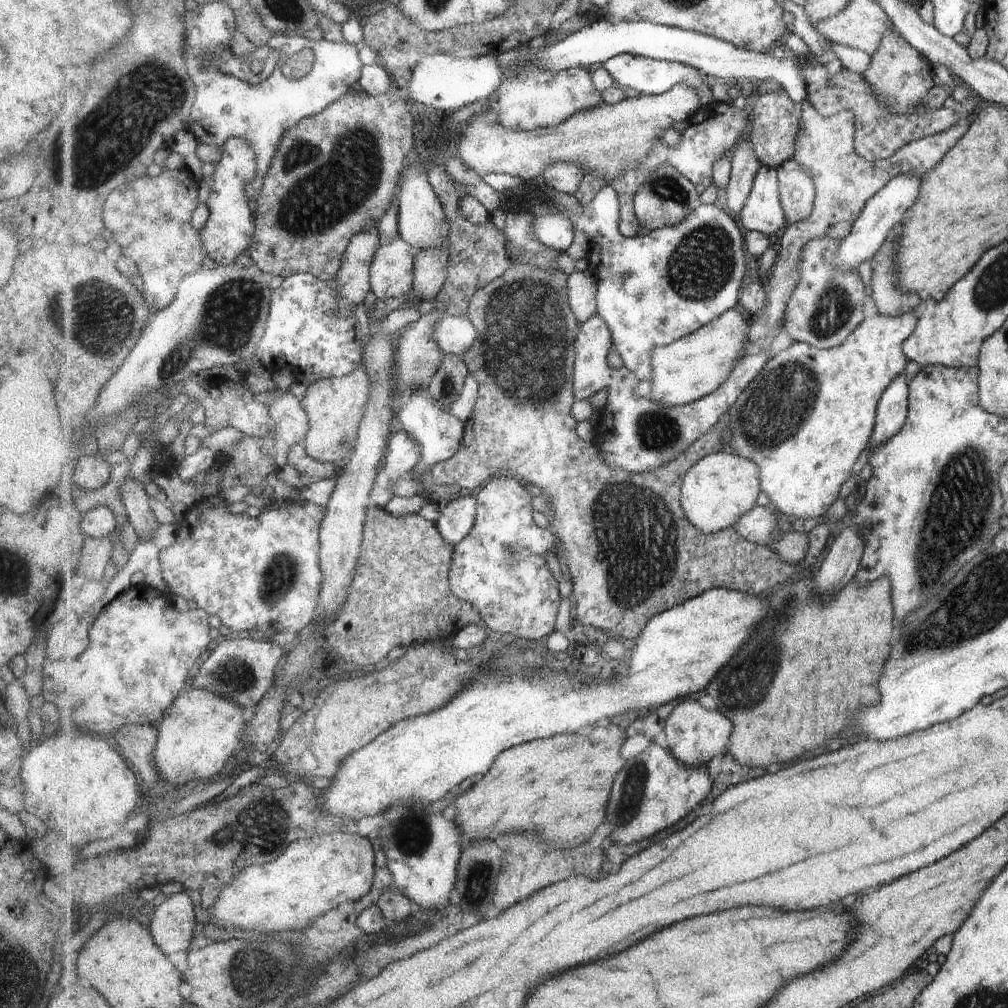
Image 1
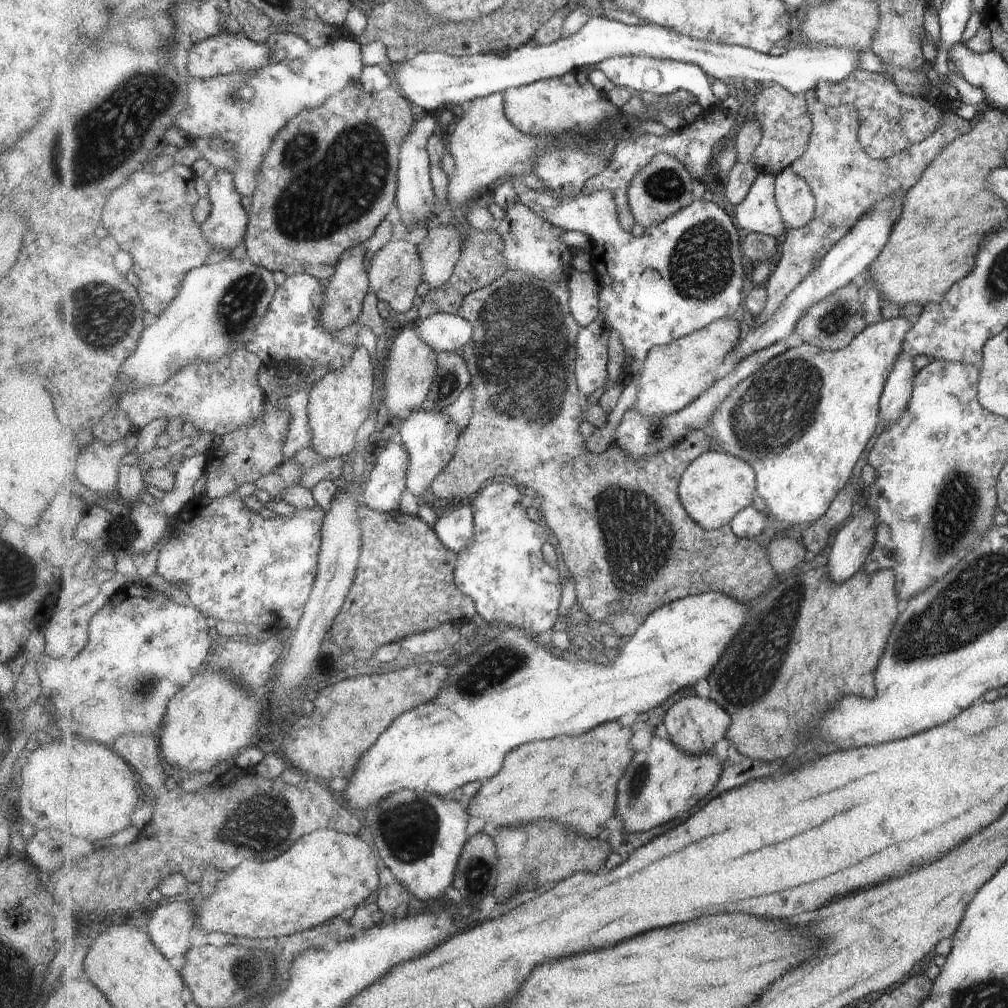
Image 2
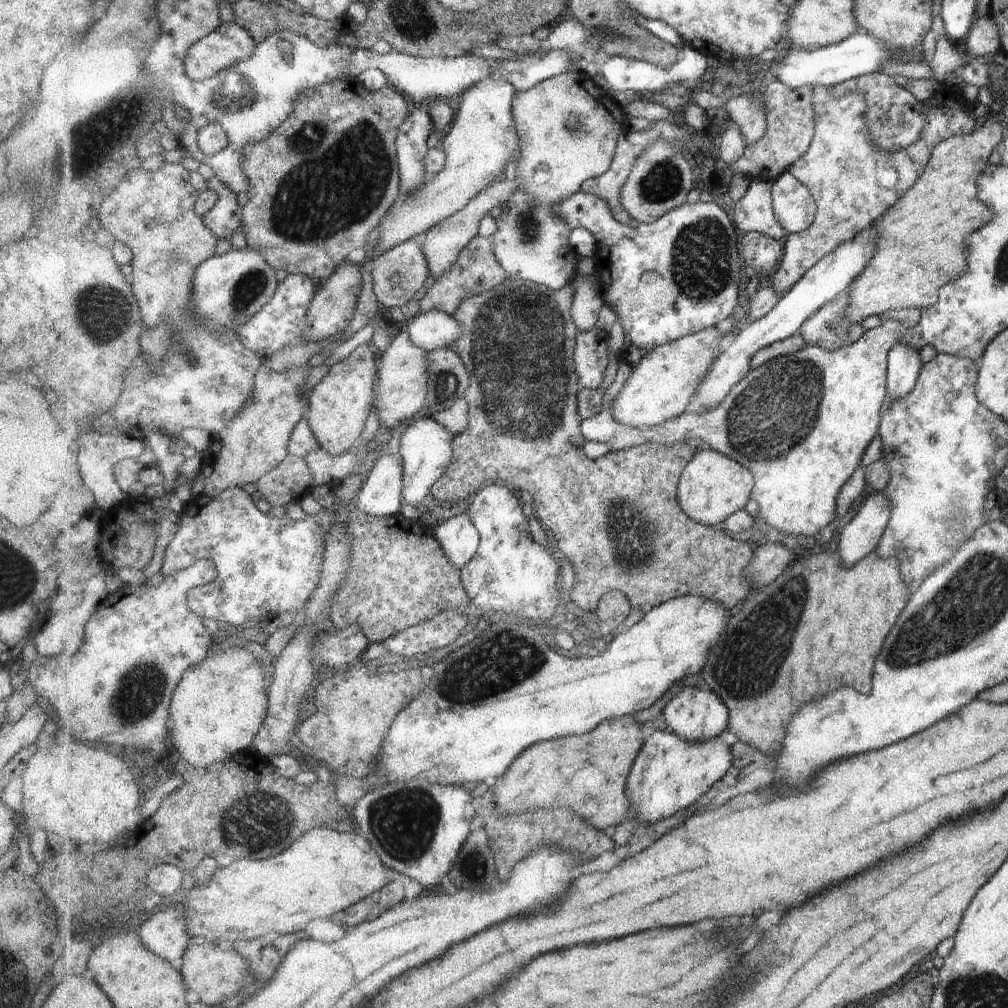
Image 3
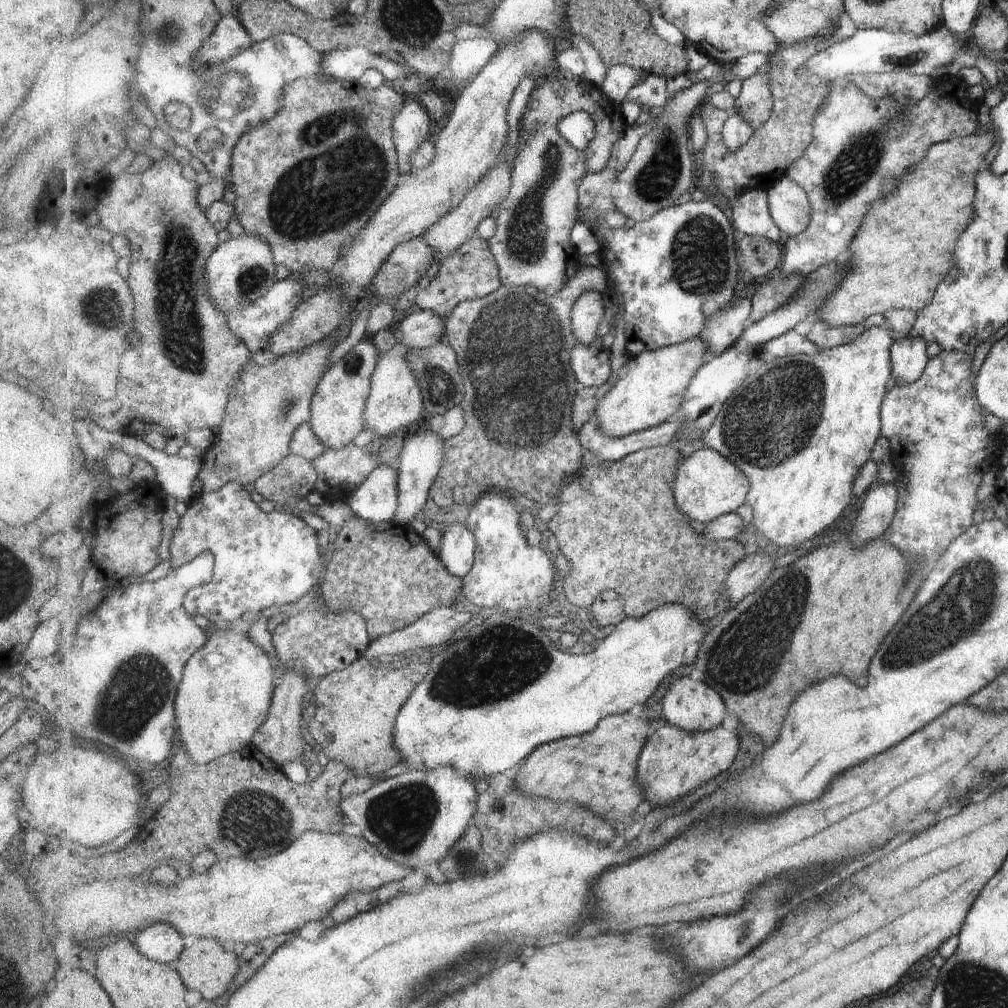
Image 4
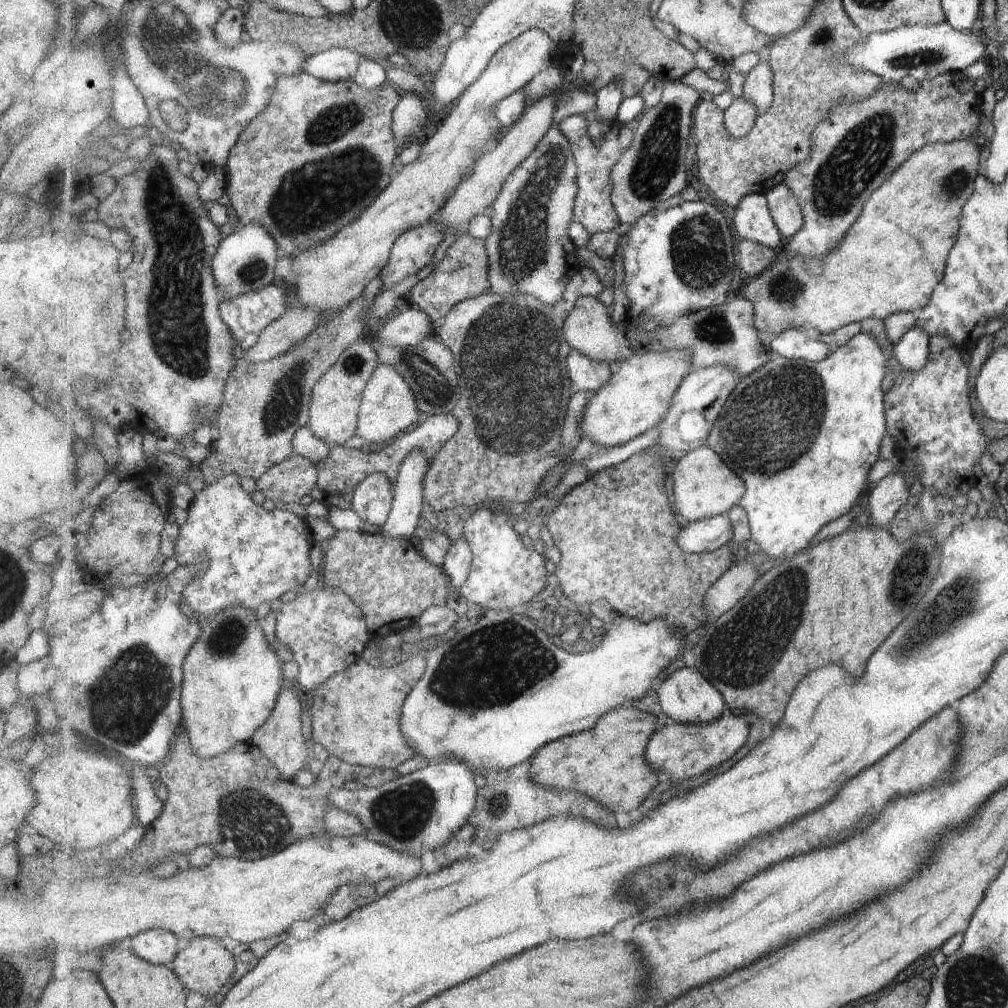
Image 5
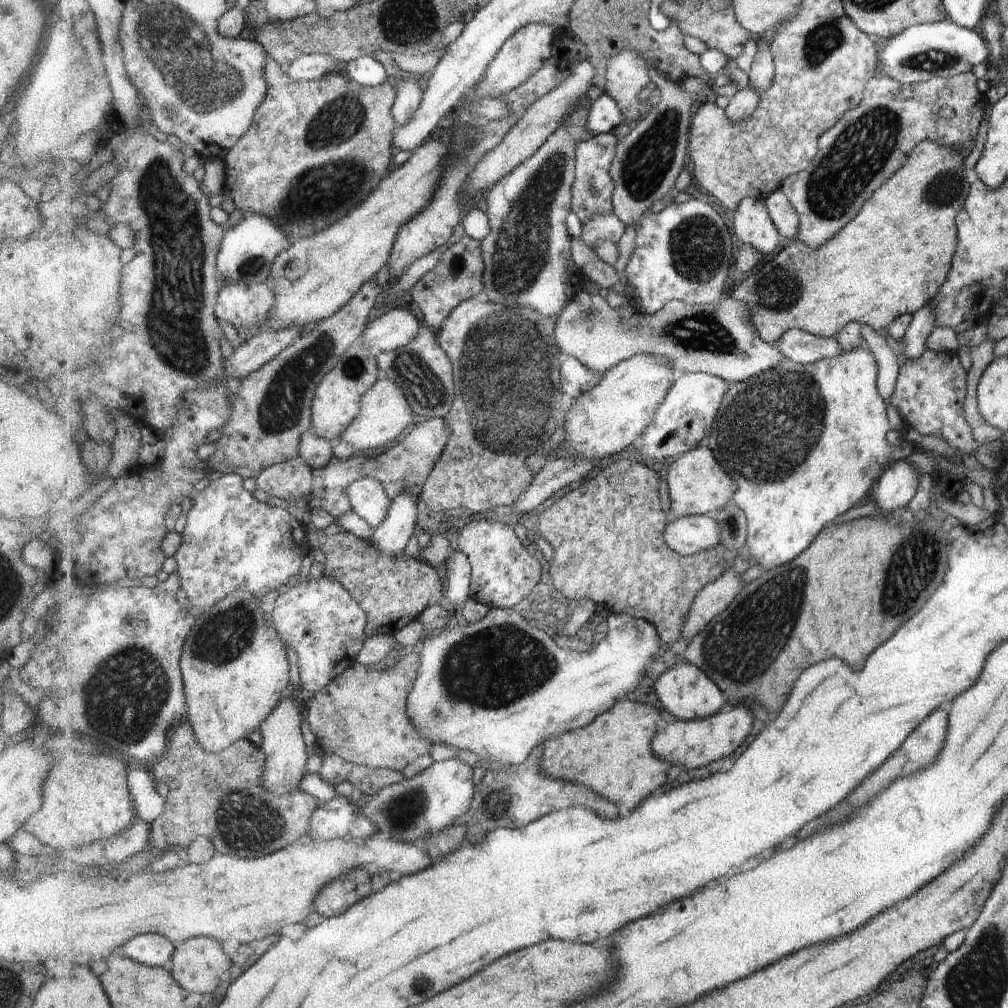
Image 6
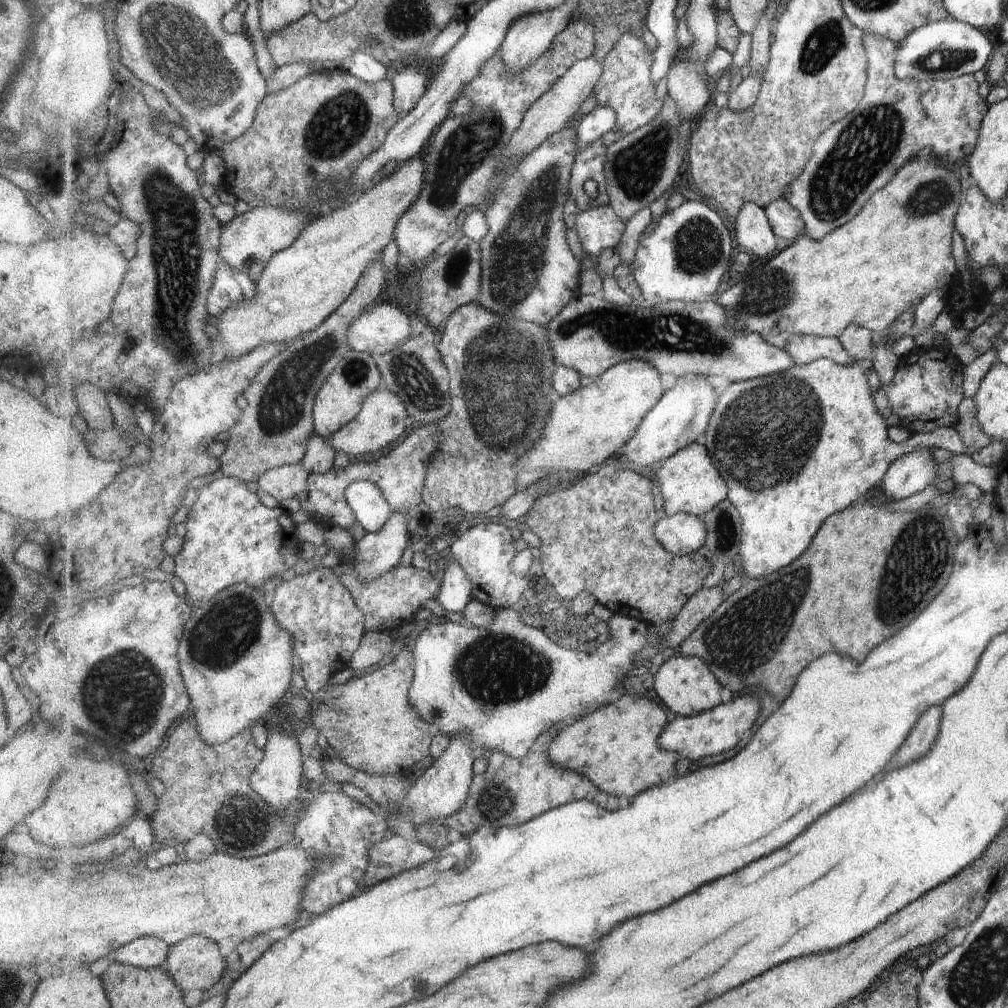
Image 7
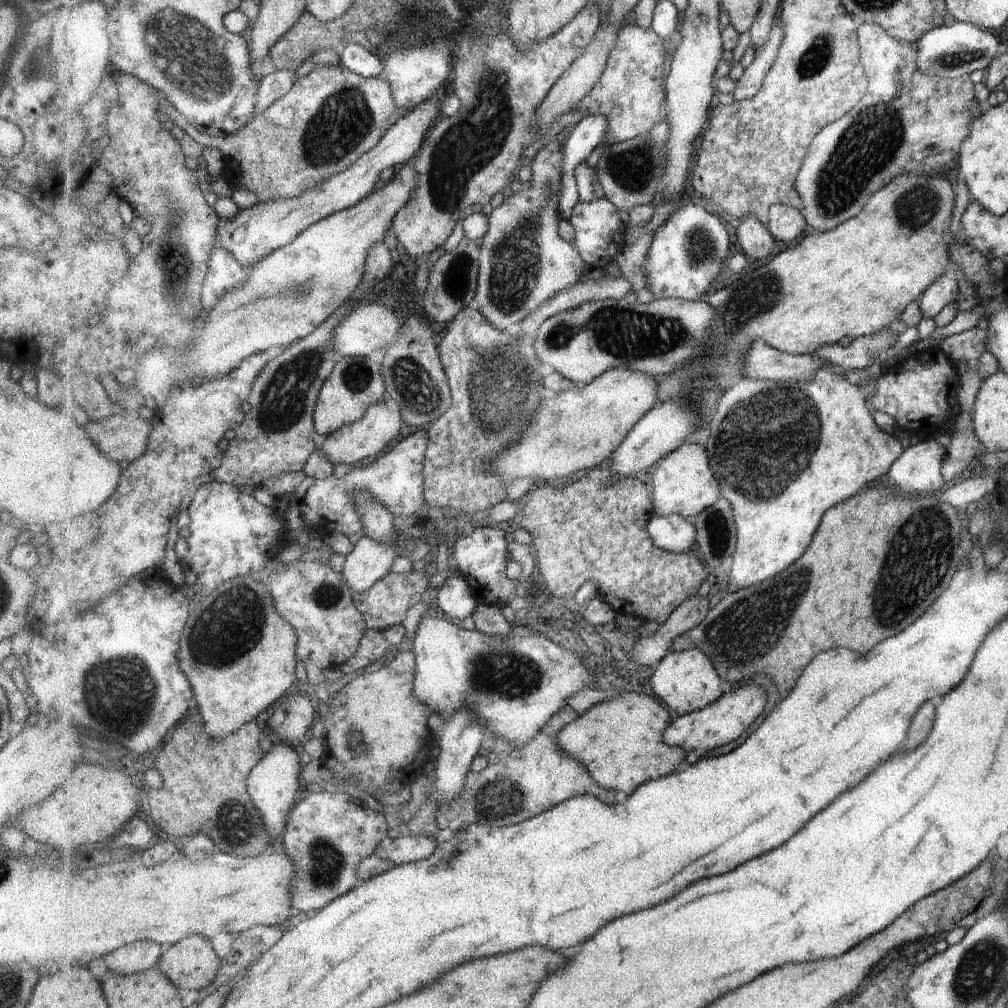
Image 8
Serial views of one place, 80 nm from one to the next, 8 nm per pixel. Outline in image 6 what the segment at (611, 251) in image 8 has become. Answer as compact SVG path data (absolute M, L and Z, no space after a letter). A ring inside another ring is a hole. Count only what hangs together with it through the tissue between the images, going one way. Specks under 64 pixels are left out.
M597 215L595 219L584 223L582 239L593 247L597 240L611 240L615 244L623 238L626 224L616 215Z

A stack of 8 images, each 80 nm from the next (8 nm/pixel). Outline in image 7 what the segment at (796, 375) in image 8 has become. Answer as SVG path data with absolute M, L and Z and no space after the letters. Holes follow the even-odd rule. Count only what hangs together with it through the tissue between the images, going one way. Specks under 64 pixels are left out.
M579 294L546 327L557 367L565 365L578 370L587 382L600 377L615 365L635 359L651 362L661 374L727 376L733 383L784 373L795 365L785 349L769 344L759 333L736 331L727 320L727 309L715 300L704 303L669 301L645 310L645 307L633 303L616 306L600 294Z

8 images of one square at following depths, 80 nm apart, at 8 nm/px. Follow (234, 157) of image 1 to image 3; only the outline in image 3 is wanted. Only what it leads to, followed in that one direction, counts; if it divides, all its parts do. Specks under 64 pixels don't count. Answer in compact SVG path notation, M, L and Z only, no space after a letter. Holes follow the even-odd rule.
M217 175L207 182L217 193L218 201L204 216L205 224L219 240L229 240L239 228L242 228L244 208L237 202L236 193Z

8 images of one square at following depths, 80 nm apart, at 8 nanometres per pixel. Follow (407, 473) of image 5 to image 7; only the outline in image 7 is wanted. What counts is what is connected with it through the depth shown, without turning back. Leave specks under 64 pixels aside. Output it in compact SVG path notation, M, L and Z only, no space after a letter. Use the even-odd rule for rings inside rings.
M394 511L379 532L369 533L356 543L356 567L364 581L379 578L401 564L405 548L414 539L408 527L408 516Z

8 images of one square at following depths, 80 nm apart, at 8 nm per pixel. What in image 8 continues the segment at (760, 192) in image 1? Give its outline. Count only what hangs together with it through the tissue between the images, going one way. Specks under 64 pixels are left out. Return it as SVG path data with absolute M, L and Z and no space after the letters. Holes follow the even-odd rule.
M755 213L742 218L737 227L737 238L746 256L755 260L767 258L777 246L777 239Z

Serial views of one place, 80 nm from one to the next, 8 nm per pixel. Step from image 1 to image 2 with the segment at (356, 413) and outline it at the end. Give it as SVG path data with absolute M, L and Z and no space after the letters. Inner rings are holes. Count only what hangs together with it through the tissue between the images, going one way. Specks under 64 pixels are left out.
M355 346L353 360L339 370L329 371L310 390L309 424L313 430L311 447L327 459L351 457L357 444L357 430L373 410L375 392L375 362L367 348Z

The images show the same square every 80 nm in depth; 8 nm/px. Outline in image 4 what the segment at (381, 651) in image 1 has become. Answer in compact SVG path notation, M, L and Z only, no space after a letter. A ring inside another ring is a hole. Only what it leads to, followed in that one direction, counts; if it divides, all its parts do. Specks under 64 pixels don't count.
M357 515L353 516L351 520L340 530L337 530L332 535L334 551L330 562L327 564L328 571L326 572L323 583L321 584L321 592L319 594L322 600L326 602L328 607L338 615L343 615L347 611L353 611L364 616L368 627L368 633L373 641L381 637L390 635L395 631L407 628L411 624L415 624L420 618L428 615L441 607L459 607L459 596L464 594L464 584L461 577L455 576L440 559L440 556L427 544L423 536L417 534L411 526L403 528L395 525L395 520L391 522L374 523L362 519Z

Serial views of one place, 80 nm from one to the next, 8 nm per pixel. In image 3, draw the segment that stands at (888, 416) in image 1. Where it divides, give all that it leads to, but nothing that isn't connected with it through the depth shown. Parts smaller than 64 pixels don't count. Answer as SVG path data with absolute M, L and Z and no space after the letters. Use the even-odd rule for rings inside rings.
M899 341L888 354L887 398L894 401L908 395L914 388L920 368L919 351L901 345Z

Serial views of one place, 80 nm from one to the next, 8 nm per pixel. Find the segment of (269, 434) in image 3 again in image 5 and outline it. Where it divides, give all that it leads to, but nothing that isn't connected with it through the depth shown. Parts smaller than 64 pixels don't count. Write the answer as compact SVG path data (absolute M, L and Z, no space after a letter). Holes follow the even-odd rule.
M362 296L342 310L331 313L323 326L288 353L264 363L252 363L247 359L237 360L232 375L228 378L224 402L215 420L219 427L219 438L209 448L210 455L199 465L205 486L220 481L225 475L237 475L239 478L249 476L257 481L275 465L295 455L294 440L297 431L310 424L310 402L316 382L326 375L343 352L366 336L367 324L359 318L359 314L365 310L361 301Z

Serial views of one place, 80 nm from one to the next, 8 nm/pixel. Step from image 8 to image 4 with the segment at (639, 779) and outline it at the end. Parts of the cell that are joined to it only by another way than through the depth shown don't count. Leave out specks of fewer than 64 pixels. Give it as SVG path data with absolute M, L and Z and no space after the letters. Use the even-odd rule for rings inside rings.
M629 713L613 715L601 720L590 734L542 744L522 760L514 778L516 791L534 799L579 803L604 821L619 822L621 812L623 816L633 814L647 796L636 778L641 751L651 734L649 724Z

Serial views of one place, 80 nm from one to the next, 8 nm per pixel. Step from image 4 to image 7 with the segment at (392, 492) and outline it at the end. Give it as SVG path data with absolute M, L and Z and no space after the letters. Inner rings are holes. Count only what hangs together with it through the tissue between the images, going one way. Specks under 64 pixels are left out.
M371 481L350 484L345 489L344 495L354 510L356 520L368 533L379 532L395 511L379 485Z

